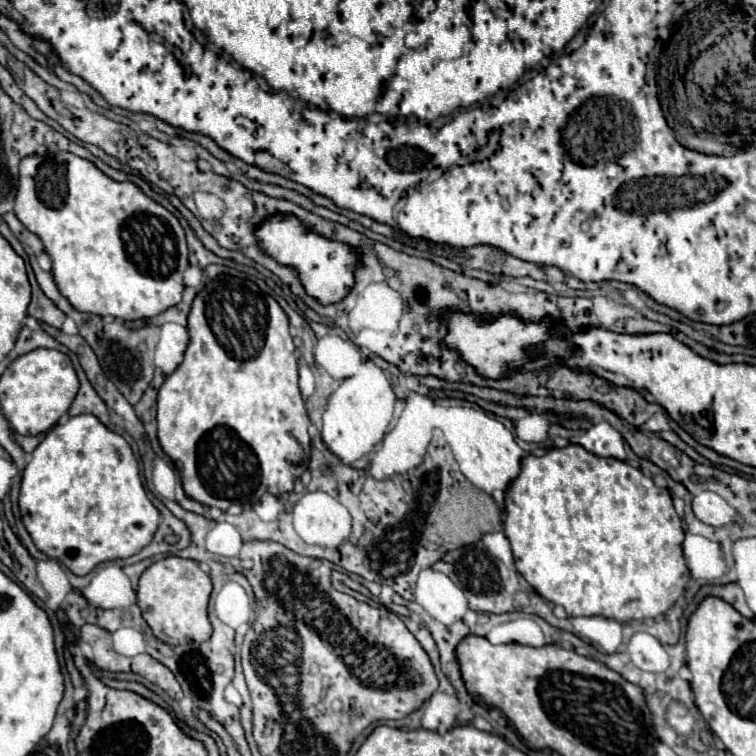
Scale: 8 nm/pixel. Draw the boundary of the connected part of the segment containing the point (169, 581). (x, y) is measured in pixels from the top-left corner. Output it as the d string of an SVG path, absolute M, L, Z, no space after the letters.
M165 557L147 567L139 579L137 605L153 629L153 635L169 645L183 645L191 641L207 641L213 633L207 607L213 591L211 575L193 559Z

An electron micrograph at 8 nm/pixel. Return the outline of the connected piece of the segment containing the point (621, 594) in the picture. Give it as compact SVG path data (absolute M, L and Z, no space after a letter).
M569 443L561 449L551 447L543 457L535 457L535 455L525 455L521 459L521 471L519 475L509 483L507 491L505 491L505 509L503 509L503 525L505 525L505 535L511 541L511 549L513 549L513 559L515 559L515 567L517 571L525 577L525 581L547 601L555 603L555 605L563 605L569 617L583 617L583 615L601 615L601 617L615 617L621 623L627 623L631 619L655 619L659 615L663 615L669 607L673 607L673 603L677 601L677 597L683 595L691 573L685 565L683 559L683 551L681 551L681 543L683 543L683 527L681 527L681 519L673 507L673 499L669 495L667 489L661 489L653 483L651 477L643 475L639 469L631 467L629 463L621 461L621 459L613 459L613 457L599 457L593 455L589 451L585 451L581 445L577 443Z

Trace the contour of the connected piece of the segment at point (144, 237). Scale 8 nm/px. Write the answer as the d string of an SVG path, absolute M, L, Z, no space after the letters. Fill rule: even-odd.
M51 151L45 157L31 155L19 163L19 187L15 195L17 219L35 233L53 263L53 277L69 303L83 313L113 315L123 321L155 317L181 301L183 271L187 261L185 231L177 217L147 197L131 181L113 181L89 159L69 151Z

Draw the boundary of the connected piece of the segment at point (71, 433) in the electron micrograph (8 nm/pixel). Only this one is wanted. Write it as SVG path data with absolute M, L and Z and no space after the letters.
M95 415L69 417L45 435L33 451L31 463L23 471L19 511L37 549L63 563L75 575L87 575L103 561L127 559L139 553L151 543L161 521L161 513L143 489L131 445L121 435L107 429Z

